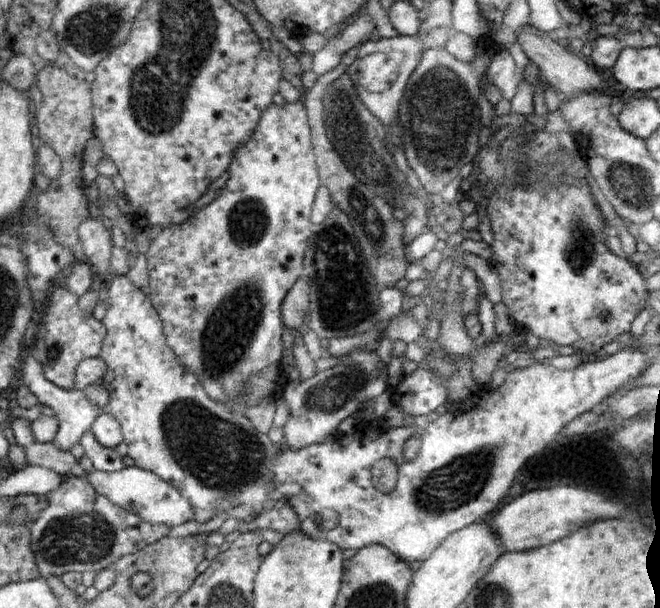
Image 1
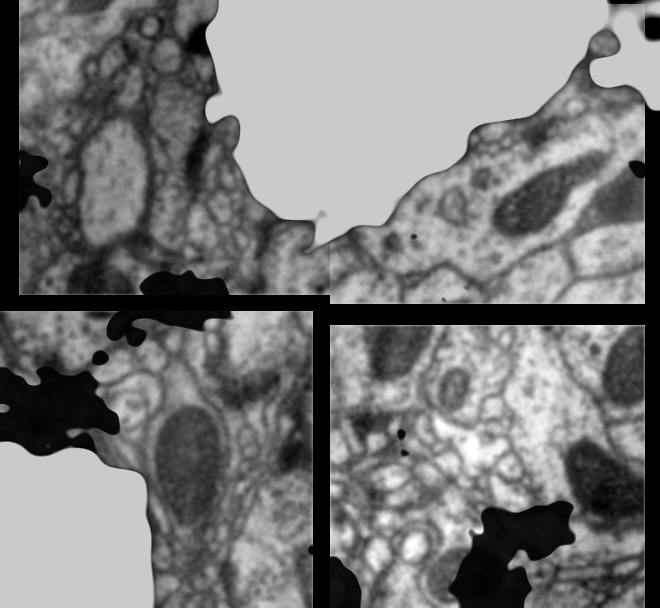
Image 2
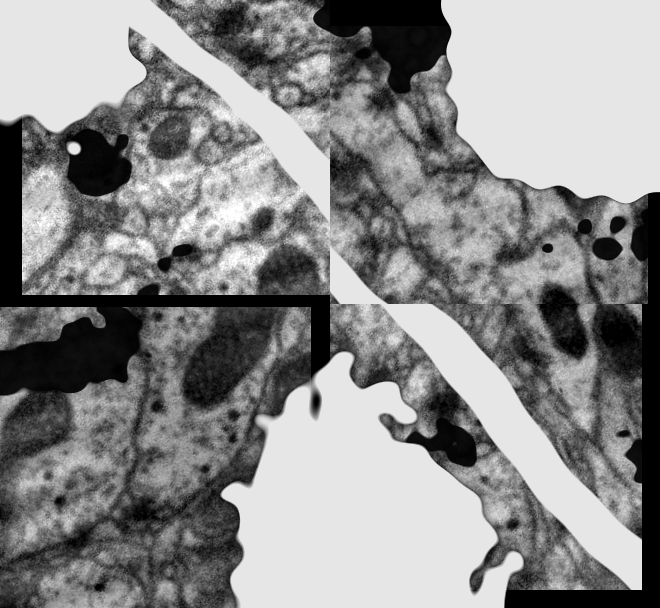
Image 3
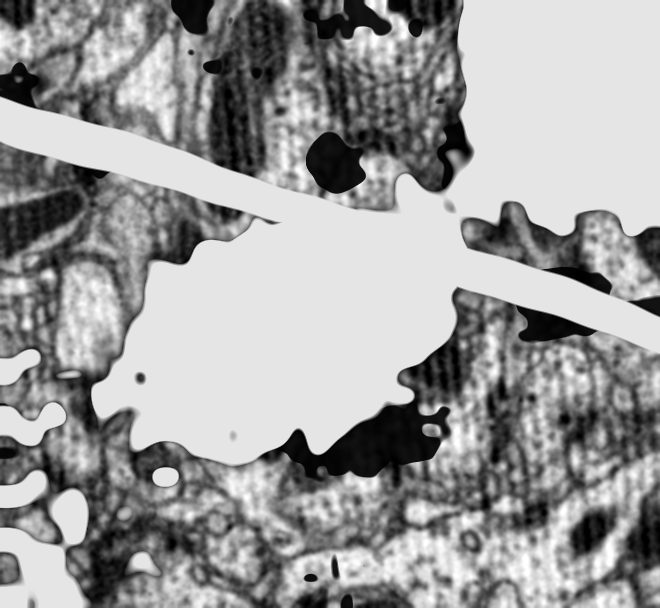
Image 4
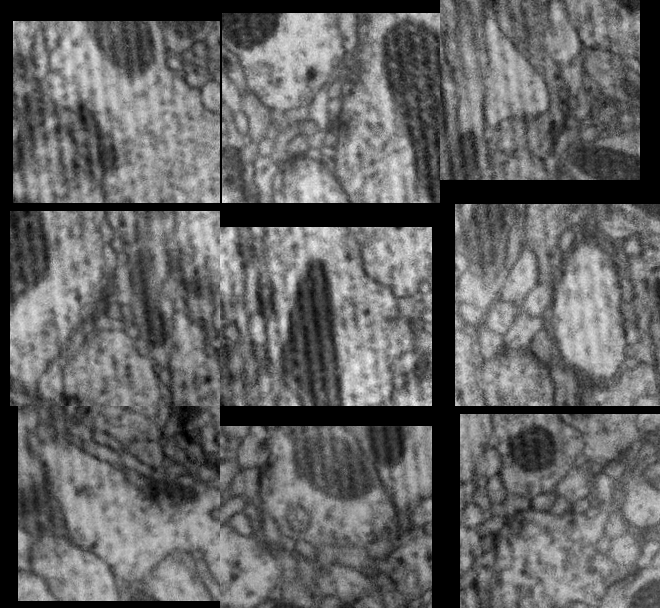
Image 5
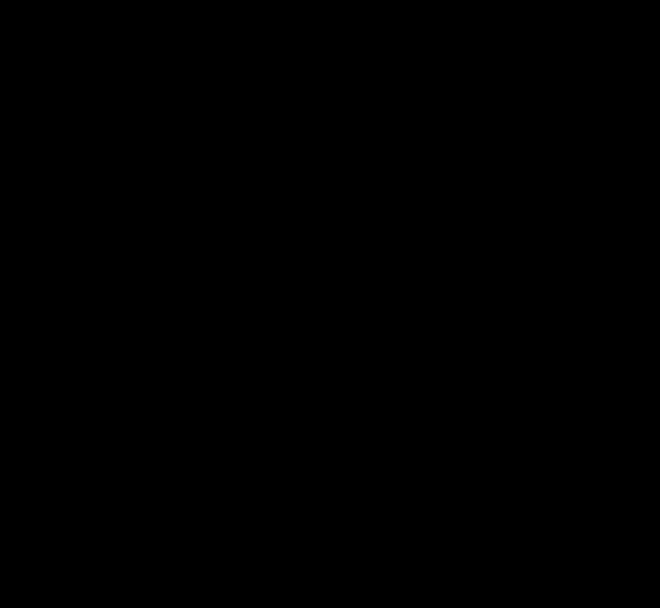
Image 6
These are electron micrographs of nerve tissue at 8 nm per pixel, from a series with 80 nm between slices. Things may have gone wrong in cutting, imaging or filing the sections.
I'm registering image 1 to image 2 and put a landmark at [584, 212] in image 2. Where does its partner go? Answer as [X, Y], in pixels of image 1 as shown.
[517, 482]

